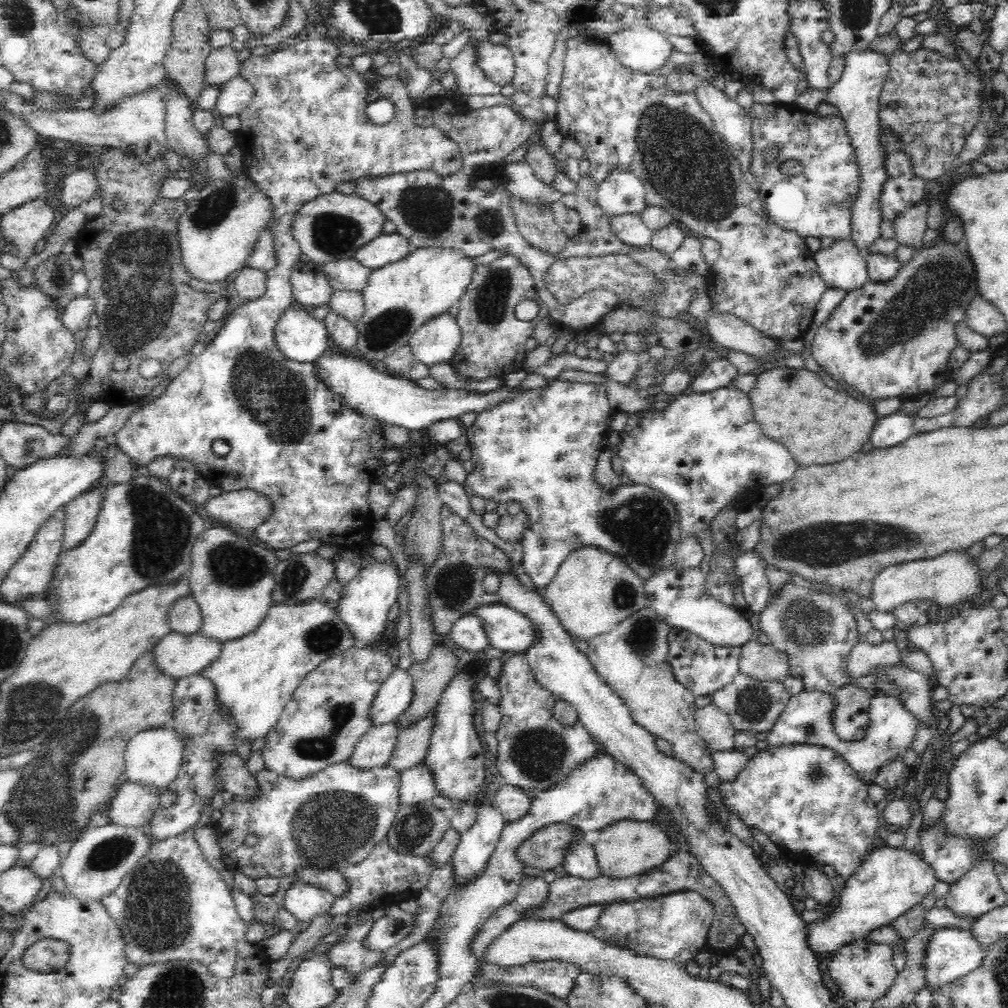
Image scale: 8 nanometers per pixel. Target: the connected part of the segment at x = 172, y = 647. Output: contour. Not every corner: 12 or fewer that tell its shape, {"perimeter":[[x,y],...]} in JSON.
{"perimeter":[[166,634],[158,668],[176,680],[200,673],[222,652],[220,639]]}

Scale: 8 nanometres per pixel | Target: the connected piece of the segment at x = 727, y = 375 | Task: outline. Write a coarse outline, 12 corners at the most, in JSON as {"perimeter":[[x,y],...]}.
{"perimeter":[[712,360],[691,383],[703,394],[728,386],[737,369],[727,360]]}

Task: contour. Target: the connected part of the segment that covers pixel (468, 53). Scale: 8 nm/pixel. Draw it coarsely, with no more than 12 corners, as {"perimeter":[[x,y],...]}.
{"perimeter":[[478,39],[450,61],[462,98],[496,96],[500,86],[478,65]]}

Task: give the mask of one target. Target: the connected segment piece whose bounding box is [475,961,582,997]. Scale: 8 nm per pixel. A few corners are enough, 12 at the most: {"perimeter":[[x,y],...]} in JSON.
{"perimeter":[[560,961],[508,971],[483,966],[475,981],[536,985],[566,997],[581,972]]}

